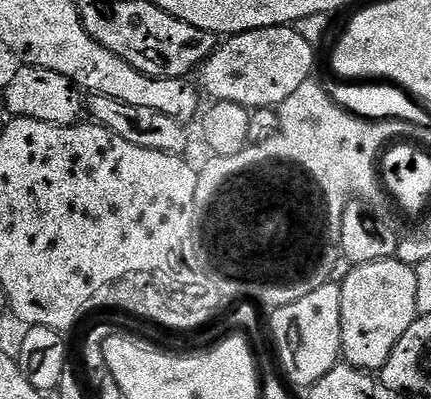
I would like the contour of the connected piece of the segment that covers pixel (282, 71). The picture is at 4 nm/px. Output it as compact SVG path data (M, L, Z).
M293 26L265 27L255 31L245 31L219 42L212 57L208 57L208 61L200 68L200 76L202 75L200 87L205 94L207 91L211 95L211 100L219 103L234 102L247 109L260 107L278 109L288 97L292 96L292 93L295 93L296 89L299 89L300 85L312 79L314 54L316 54L316 48L308 45L308 41L304 41L304 37L300 37L300 33L296 33Z

